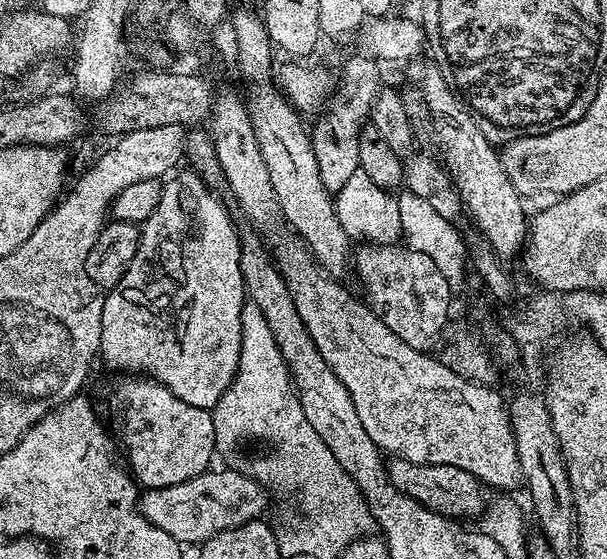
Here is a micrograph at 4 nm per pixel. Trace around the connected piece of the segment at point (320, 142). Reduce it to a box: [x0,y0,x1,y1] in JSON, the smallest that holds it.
[311,54,383,193]

